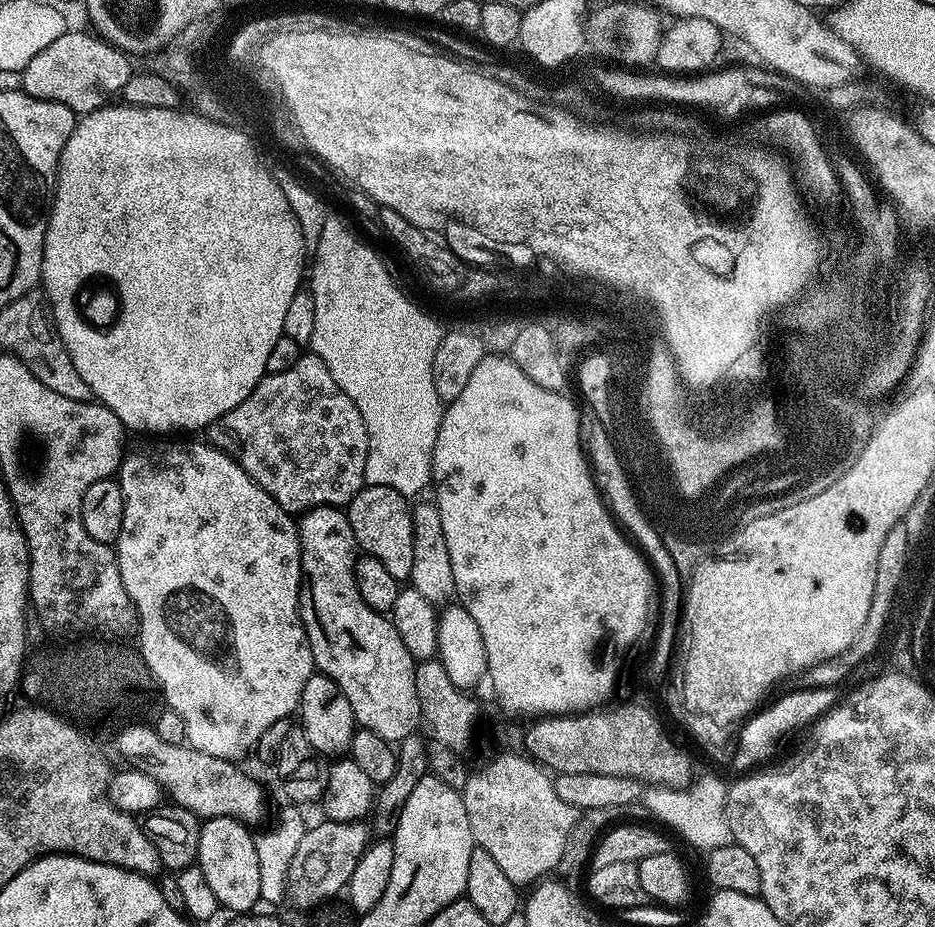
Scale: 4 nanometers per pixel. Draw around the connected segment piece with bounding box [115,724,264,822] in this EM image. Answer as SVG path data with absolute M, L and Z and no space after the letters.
M131 724L129 728L121 728L115 733L116 748L125 761L125 765L136 768L139 772L150 774L150 778L158 781L161 787L172 794L171 803L178 808L193 812L197 818L210 816L233 816L235 820L252 822L264 810L264 792L250 780L240 769L239 763L214 758L214 754L202 754L202 750L189 746L187 743L175 744L158 738L155 727L147 724Z

